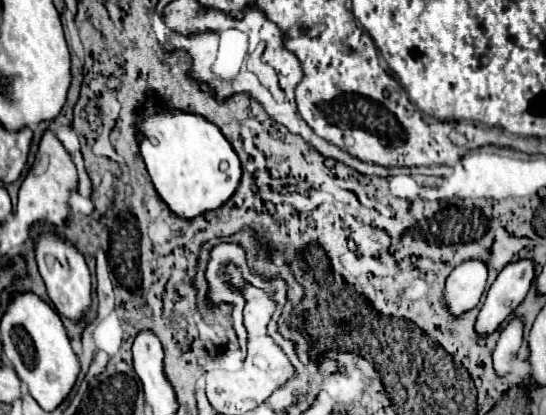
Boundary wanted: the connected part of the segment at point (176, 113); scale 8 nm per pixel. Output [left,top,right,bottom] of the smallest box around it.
[137,93,241,219]

